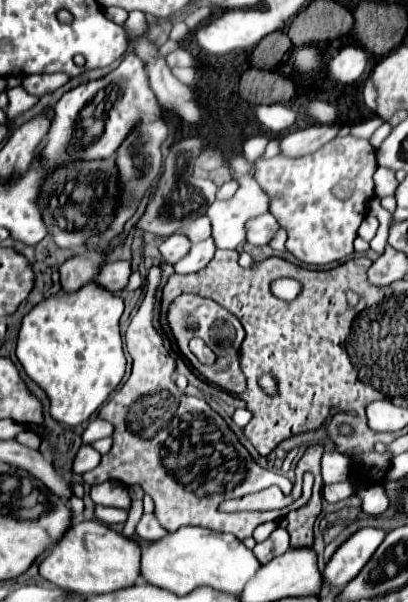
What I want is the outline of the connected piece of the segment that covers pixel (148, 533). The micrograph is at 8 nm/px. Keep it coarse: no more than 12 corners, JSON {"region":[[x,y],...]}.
{"region":[[142,515],[136,533],[146,541],[168,535],[156,517]]}

